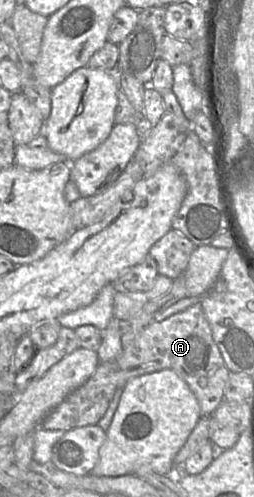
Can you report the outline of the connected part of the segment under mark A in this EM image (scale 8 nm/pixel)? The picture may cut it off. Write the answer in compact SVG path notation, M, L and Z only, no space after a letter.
M201 302L167 319L152 321L114 360L99 363L91 377L72 391L40 423L45 430L64 430L97 424L105 414L117 389L135 376L173 369L189 386L198 400L201 415L211 416L224 400L230 371L216 345Z

